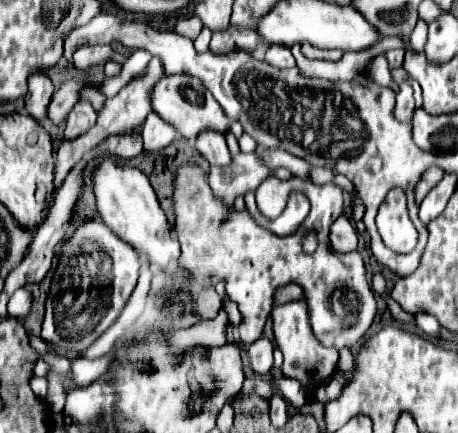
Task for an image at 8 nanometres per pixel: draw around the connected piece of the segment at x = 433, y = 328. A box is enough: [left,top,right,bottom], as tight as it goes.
[415,312,441,338]

